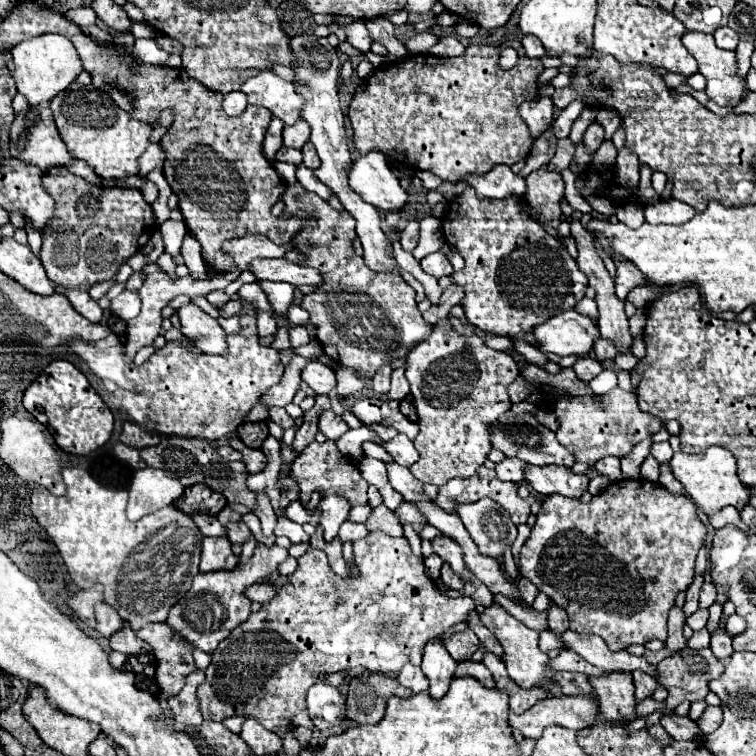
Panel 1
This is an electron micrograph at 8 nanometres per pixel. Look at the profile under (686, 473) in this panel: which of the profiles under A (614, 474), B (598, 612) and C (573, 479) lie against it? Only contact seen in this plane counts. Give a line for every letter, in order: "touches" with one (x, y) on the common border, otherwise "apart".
A: apart
B: touches (691, 499)
C: apart

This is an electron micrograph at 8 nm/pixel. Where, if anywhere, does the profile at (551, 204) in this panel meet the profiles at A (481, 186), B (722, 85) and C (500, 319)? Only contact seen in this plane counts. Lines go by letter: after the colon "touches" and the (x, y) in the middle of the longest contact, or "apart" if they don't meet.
A: touches (525, 188)
B: apart
C: touches (536, 220)

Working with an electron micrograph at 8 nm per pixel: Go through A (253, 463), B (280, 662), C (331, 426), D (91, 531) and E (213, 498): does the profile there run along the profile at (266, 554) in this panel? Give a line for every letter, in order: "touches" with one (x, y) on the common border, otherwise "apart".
A: apart
B: touches (230, 633)
C: apart
D: touches (183, 595)
E: apart

